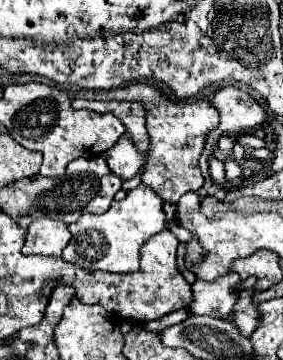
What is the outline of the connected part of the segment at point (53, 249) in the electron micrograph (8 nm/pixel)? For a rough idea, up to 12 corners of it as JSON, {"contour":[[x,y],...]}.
{"contour":[[36,219],[22,253],[60,257],[70,231],[64,223]]}

